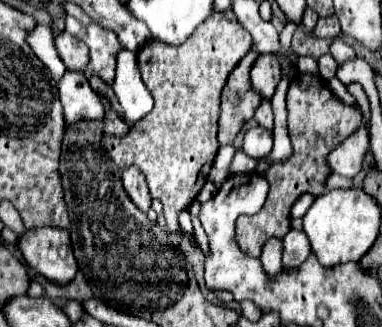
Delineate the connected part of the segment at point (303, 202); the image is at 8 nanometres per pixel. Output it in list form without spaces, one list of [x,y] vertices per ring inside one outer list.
[[[306,194],[306,196],[300,196],[294,206],[292,206],[292,218],[302,218],[306,214],[306,210],[310,208],[310,204],[314,202],[314,196]]]

